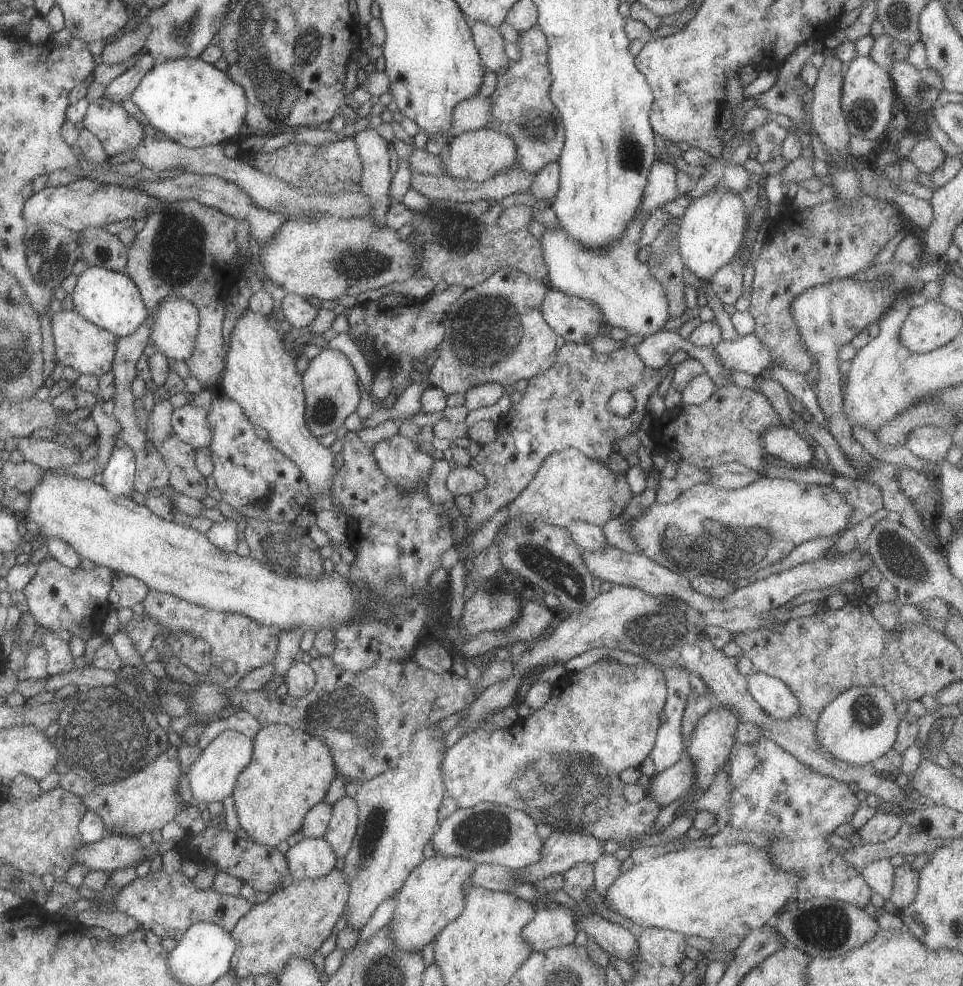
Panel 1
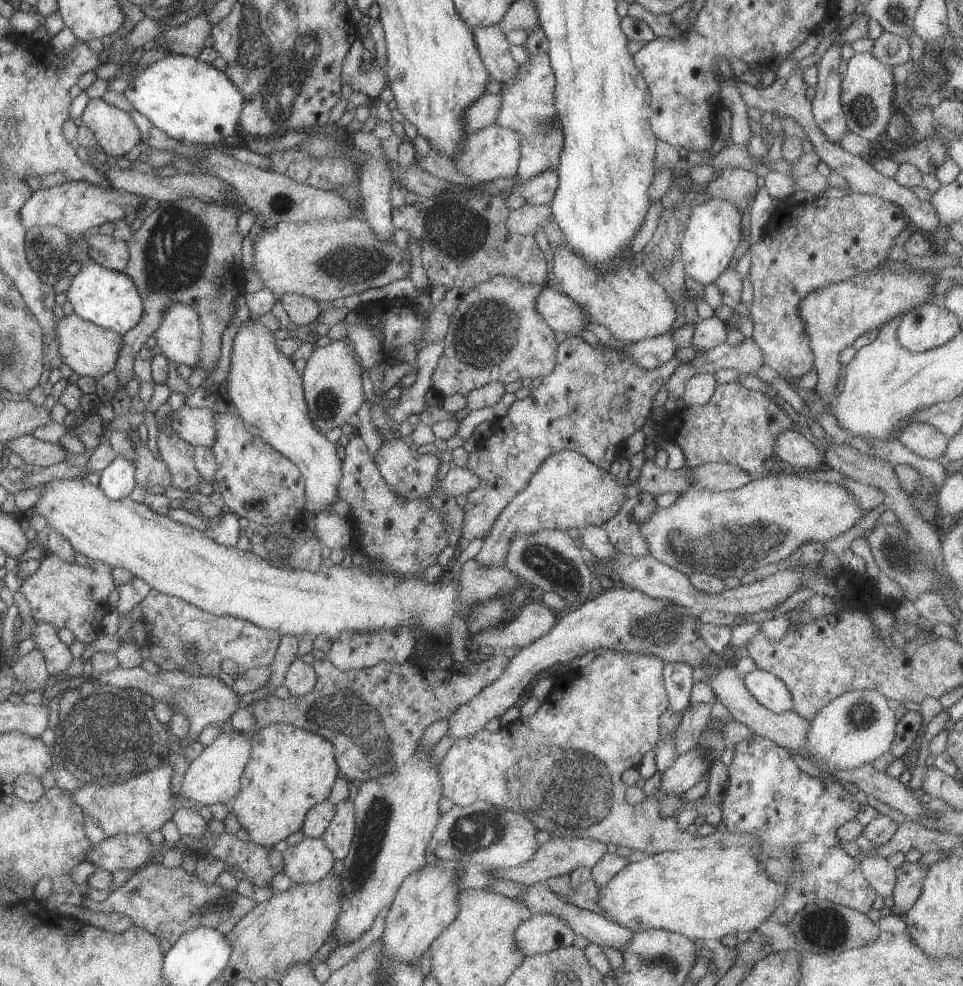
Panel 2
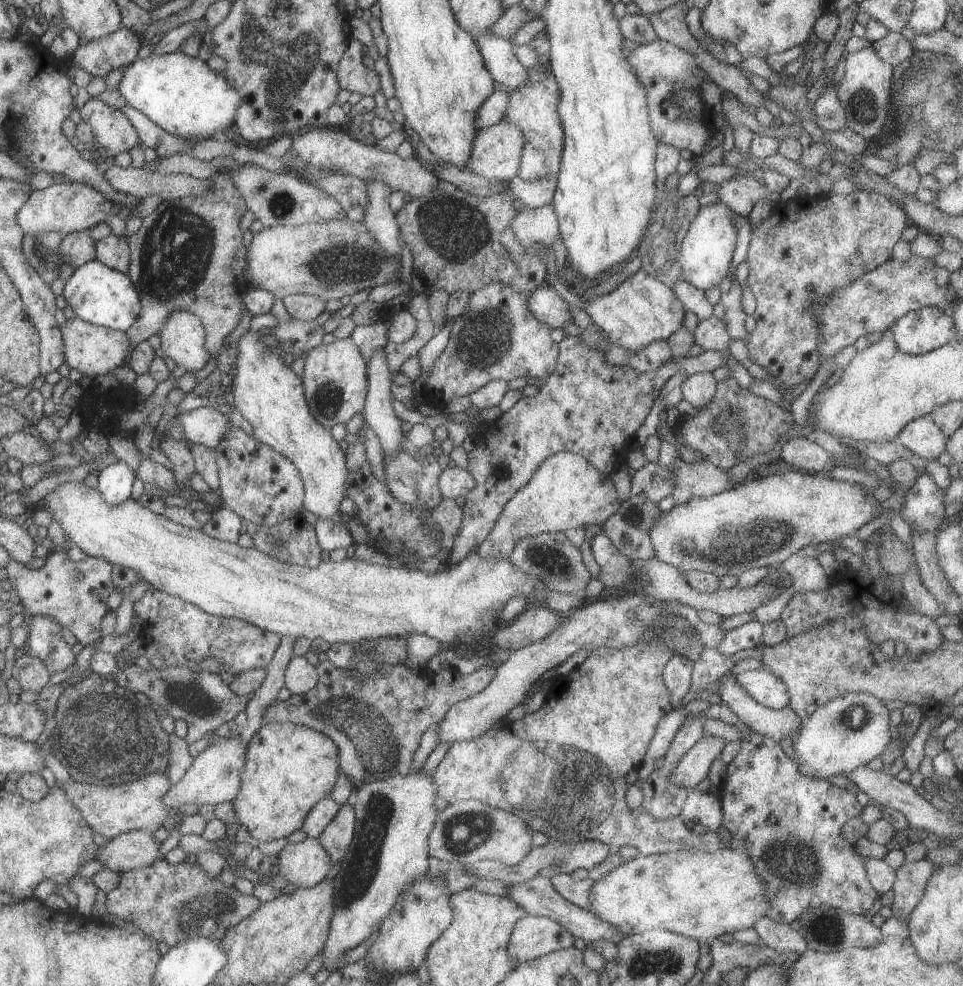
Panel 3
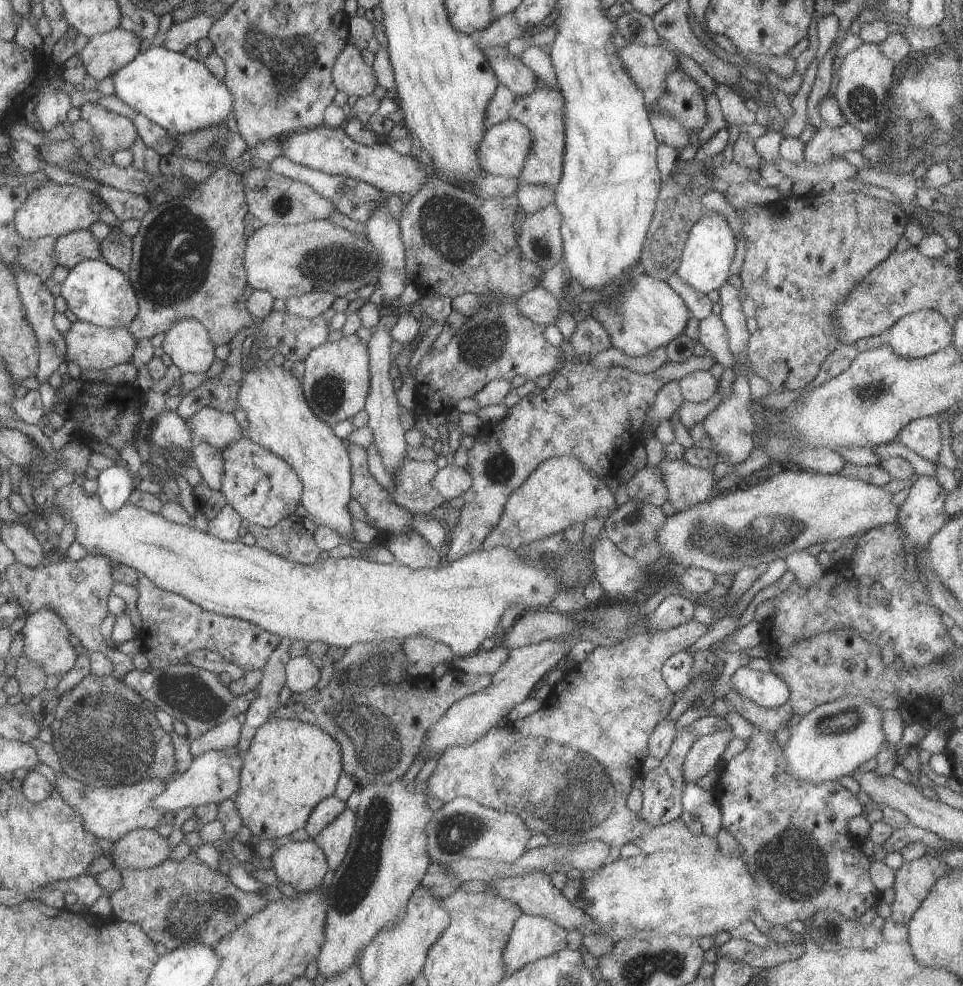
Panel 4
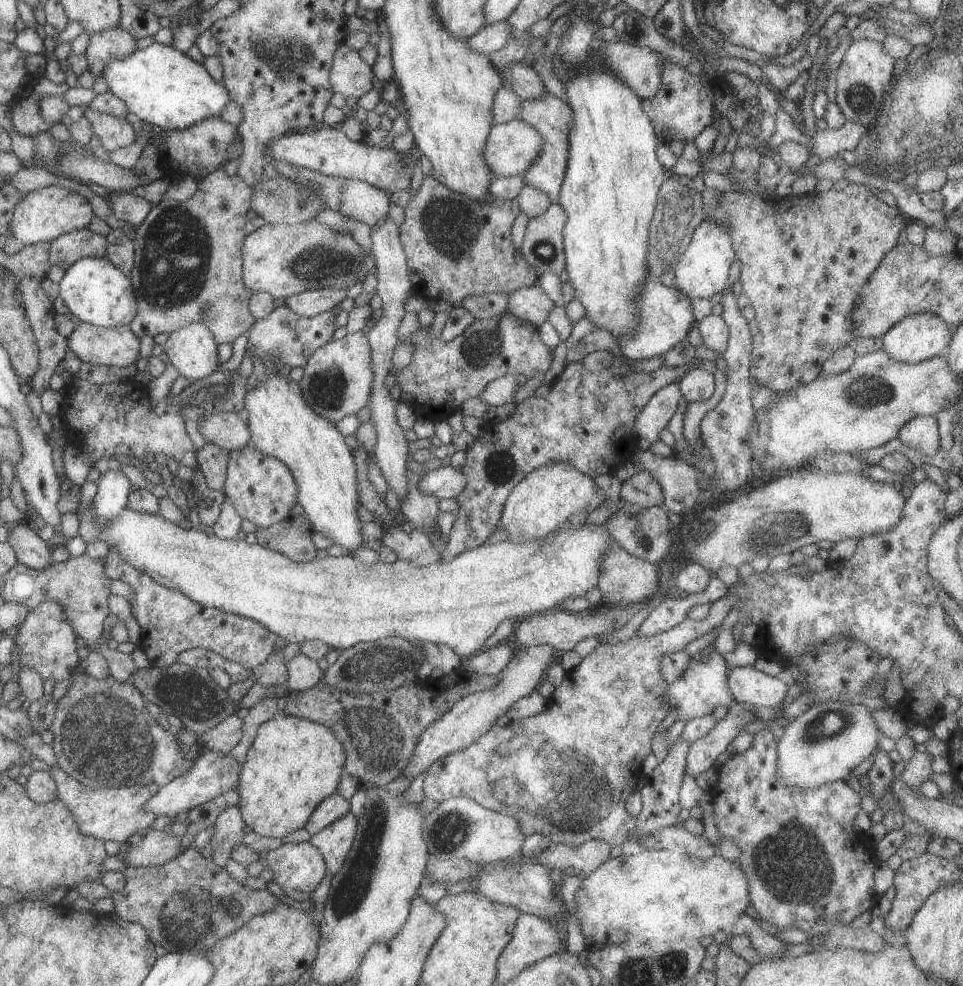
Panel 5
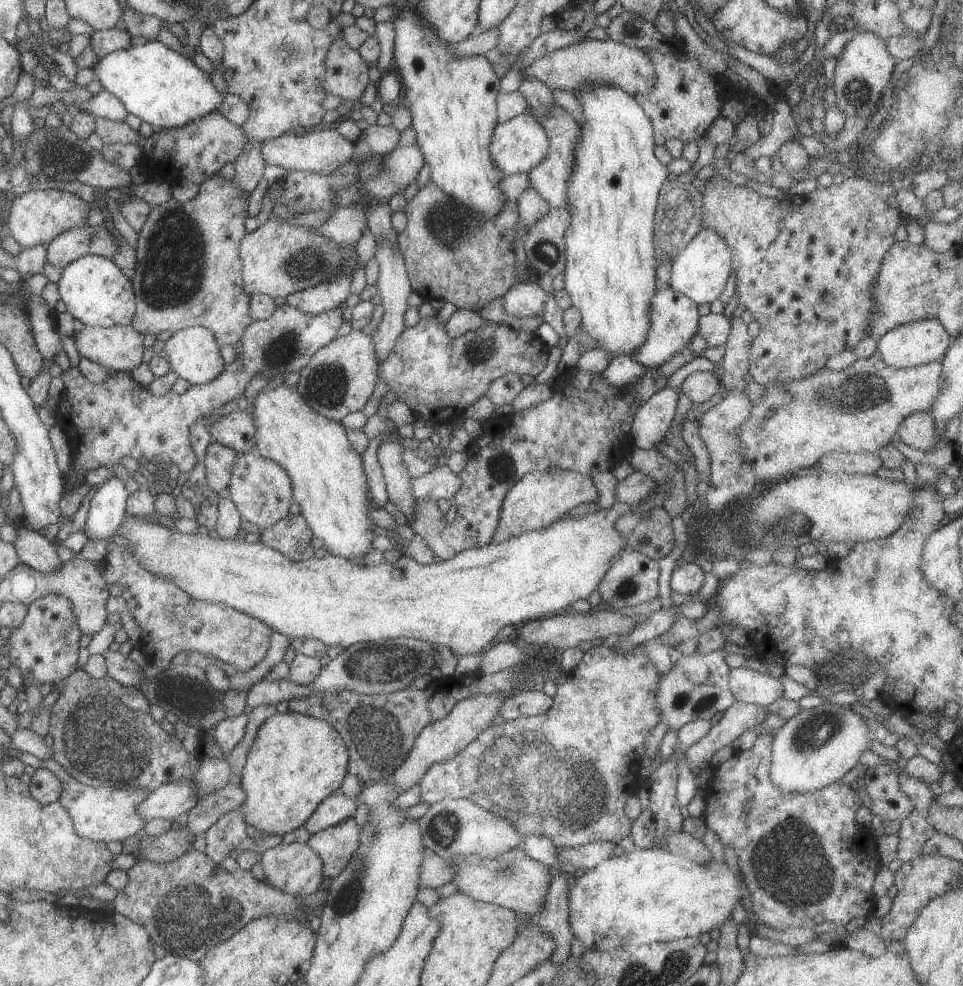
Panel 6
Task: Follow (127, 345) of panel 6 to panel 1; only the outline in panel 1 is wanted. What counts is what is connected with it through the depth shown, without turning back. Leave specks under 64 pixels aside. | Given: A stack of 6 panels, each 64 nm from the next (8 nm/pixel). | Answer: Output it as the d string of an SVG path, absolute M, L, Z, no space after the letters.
M74 309L53 313L51 326L55 341L56 362L62 363L64 367L73 368L80 375L93 375L98 378L113 370L113 361L119 339L107 329L85 320Z

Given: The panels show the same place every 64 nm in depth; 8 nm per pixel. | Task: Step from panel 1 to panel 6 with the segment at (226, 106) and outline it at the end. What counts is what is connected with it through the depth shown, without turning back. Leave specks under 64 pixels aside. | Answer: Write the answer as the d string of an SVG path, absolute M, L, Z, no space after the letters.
M149 41L142 46L132 45L132 48L128 50L116 50L112 54L106 54L104 58L97 60L93 69L97 79L95 84L99 88L104 88L110 94L114 94L118 100L122 101L129 113L135 114L157 130L182 128L188 122L216 111L224 102L225 96L222 96L218 88L212 84L208 72L196 65L194 60L185 58L161 41Z

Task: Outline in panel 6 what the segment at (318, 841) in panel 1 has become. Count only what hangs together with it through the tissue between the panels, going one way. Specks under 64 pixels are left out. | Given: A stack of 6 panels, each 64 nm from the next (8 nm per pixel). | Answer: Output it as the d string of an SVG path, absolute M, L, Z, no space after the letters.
M282 842L261 854L262 870L265 882L270 882L275 889L293 896L309 895L320 889L324 877L324 864L318 852L308 843Z

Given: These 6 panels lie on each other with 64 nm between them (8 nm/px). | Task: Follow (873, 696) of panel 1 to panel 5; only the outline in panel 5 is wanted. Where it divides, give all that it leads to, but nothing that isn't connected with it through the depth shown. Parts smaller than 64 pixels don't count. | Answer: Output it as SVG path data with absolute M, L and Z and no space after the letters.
M838 700L821 702L791 719L776 746L780 782L786 786L812 790L826 783L846 780L850 772L878 747L881 731L872 714L874 710L868 706Z

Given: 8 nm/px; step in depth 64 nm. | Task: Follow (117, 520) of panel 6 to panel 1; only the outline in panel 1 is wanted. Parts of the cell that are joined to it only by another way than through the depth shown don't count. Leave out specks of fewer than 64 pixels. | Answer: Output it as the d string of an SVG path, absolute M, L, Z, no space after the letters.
M125 444L114 447L110 462L101 473L104 477L103 488L114 497L129 497L135 490L135 453Z

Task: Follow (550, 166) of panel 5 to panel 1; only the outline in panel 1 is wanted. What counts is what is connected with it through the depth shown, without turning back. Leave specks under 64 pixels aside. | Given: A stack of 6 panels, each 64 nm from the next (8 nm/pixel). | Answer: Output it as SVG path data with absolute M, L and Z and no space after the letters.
M539 25L520 33L517 46L522 58L498 73L496 91L490 97L493 110L486 128L509 135L516 144L517 164L536 175L544 166L559 162L565 146L565 129L559 111L551 100L552 74L549 70L548 44Z

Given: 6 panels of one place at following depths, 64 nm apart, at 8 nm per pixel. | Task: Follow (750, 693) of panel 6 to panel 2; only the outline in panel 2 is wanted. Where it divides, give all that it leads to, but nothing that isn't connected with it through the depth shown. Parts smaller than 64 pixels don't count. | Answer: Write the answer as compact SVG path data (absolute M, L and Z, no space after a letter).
M757 669L742 678L746 689L771 712L793 711L793 701L786 684L774 674Z

